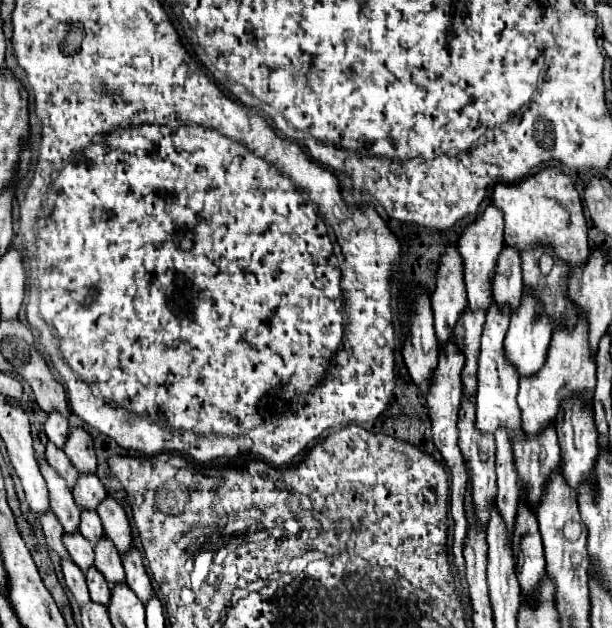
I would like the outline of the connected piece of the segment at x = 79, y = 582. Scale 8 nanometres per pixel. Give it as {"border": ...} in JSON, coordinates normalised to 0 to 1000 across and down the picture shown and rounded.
{"border":[[[109,889],[106,895],[100,895],[103,901],[103,917],[106,917],[106,930],[109,936],[119,943],[126,962],[136,962],[145,952],[145,939],[142,939],[142,930],[139,930],[139,914],[132,904],[126,904],[126,898],[119,898],[116,889]]]}

